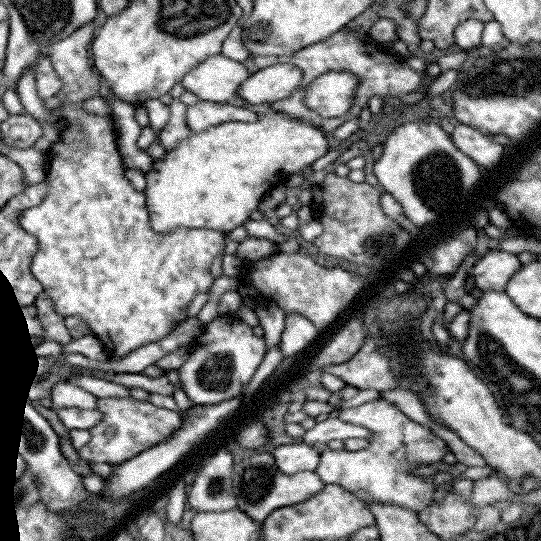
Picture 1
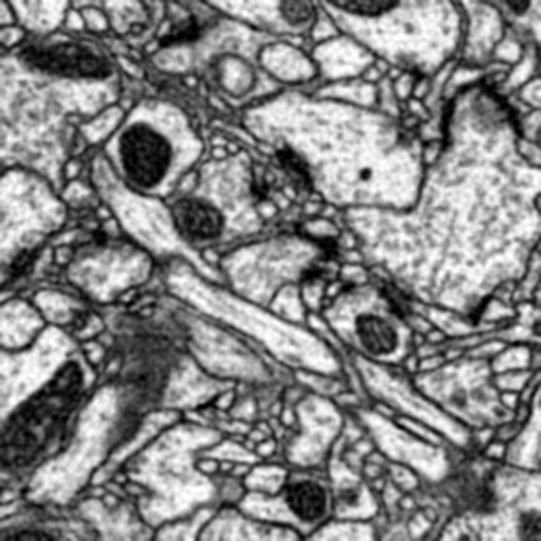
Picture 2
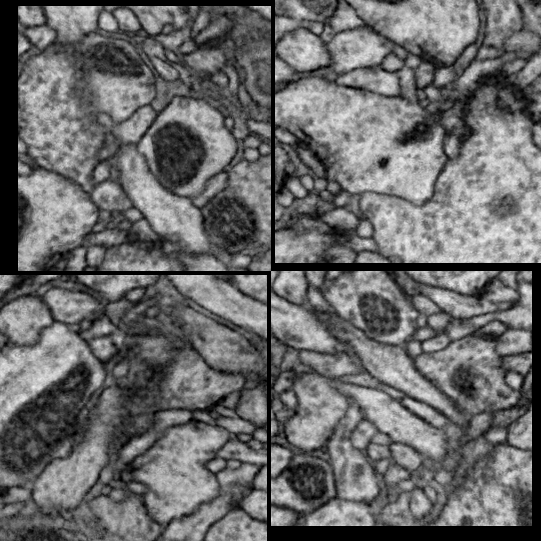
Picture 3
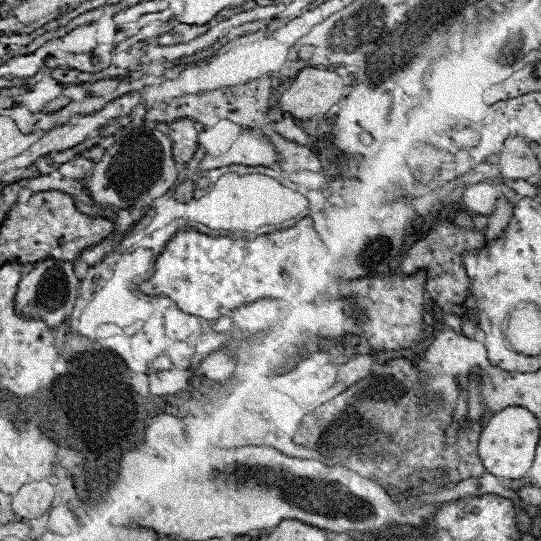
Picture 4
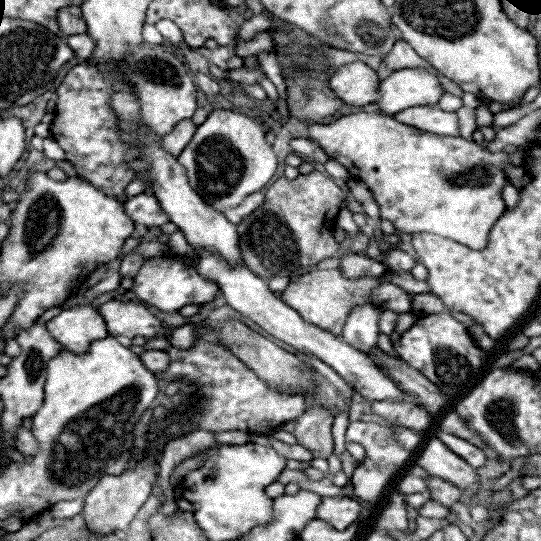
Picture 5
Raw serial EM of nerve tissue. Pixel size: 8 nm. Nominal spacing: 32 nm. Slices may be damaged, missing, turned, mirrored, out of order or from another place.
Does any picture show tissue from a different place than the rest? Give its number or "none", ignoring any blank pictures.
4

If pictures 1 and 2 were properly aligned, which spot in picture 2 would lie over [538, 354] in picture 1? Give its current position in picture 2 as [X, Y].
[23, 384]

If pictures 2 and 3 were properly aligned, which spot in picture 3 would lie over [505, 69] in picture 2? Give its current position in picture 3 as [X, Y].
[524, 59]

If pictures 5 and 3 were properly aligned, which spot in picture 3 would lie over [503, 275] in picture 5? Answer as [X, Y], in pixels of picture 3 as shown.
[442, 227]

